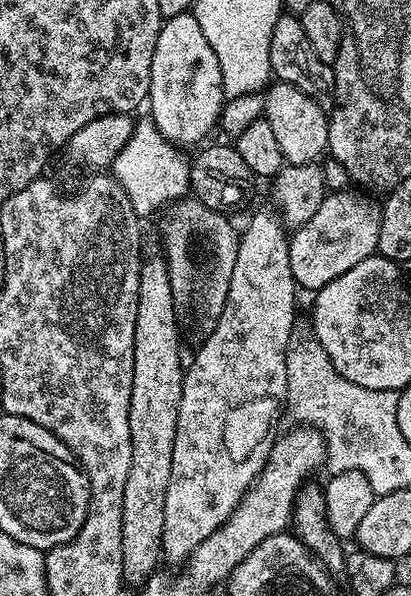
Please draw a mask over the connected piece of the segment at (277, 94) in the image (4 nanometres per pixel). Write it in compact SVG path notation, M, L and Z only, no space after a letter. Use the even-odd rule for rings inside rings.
M282 80L269 84L263 98L263 120L268 121L270 128L274 130L285 162L289 165L310 165L319 162L328 148L329 114L324 108L314 99L310 99L310 95L306 95L298 86Z

